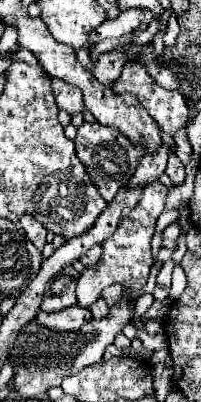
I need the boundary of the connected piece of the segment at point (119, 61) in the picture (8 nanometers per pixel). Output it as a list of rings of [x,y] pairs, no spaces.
[[[100,53],[90,67],[90,73],[104,87],[112,87],[112,83],[120,77],[120,69],[124,67],[126,61],[128,61],[128,55],[122,55],[122,53]]]

